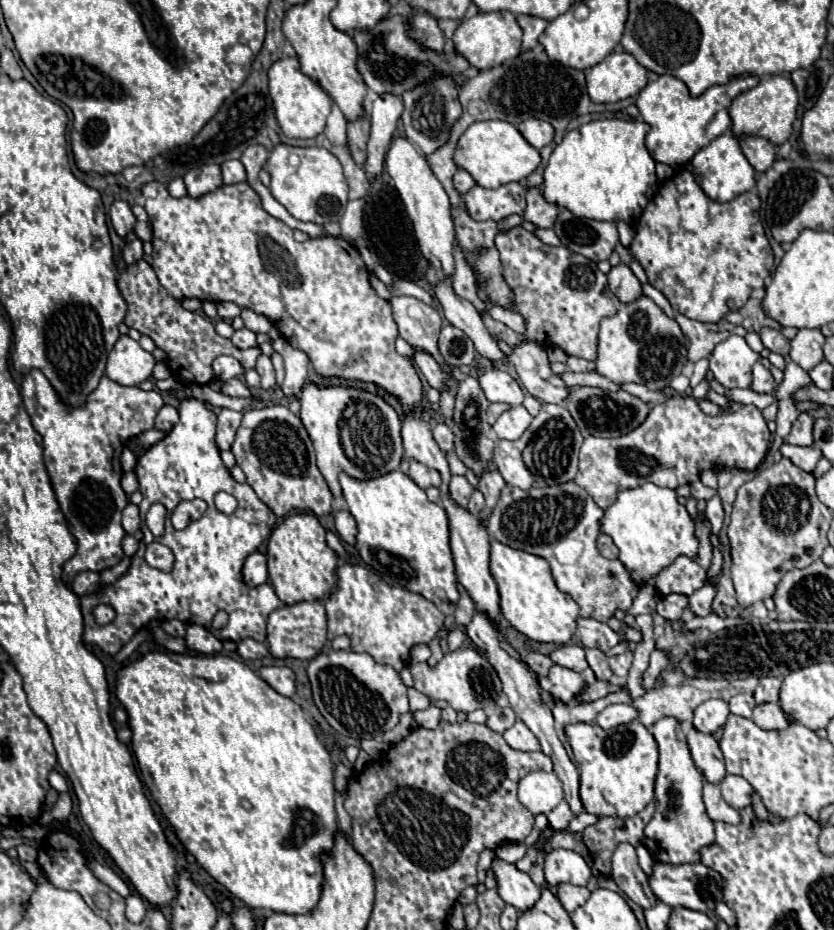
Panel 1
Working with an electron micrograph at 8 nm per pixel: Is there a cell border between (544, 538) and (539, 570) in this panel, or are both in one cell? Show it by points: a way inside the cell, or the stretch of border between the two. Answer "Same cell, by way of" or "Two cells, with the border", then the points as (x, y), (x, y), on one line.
Two cells, with the border (504, 544), (528, 552), (528, 554), (535, 554), (540, 556), (540, 558), (544, 558), (550, 565), (552, 578), (558, 590), (570, 596)

